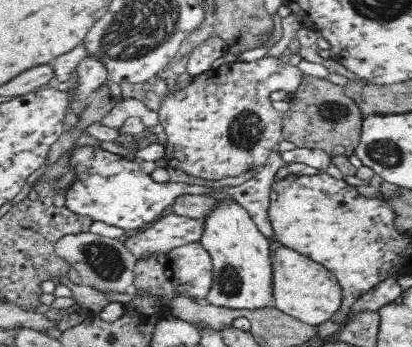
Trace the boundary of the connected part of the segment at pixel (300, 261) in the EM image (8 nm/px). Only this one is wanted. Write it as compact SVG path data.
M274 242L271 263L274 271L274 296L278 310L315 326L330 320L332 315L341 308L344 295L341 286L332 271L319 262L310 260L308 256L292 248L286 248L284 244Z

